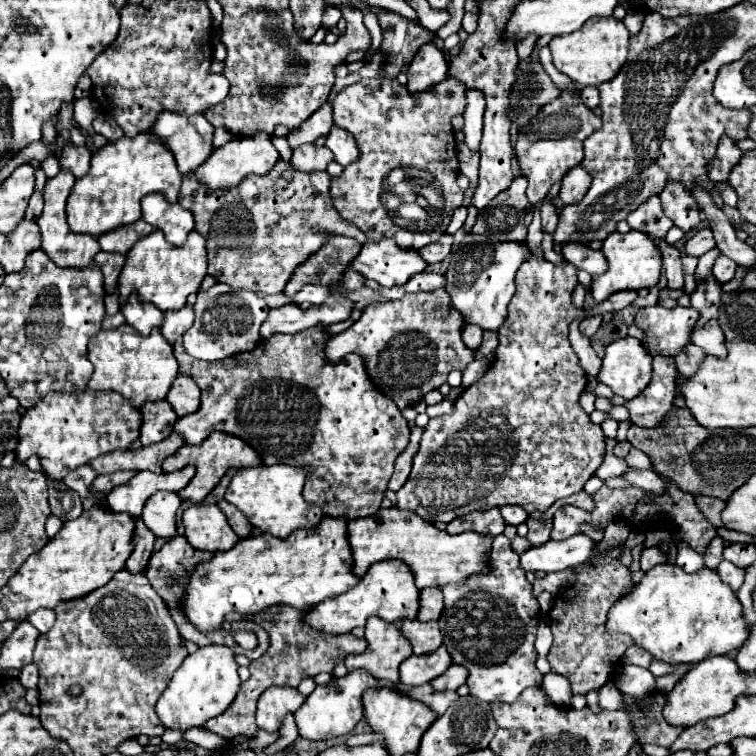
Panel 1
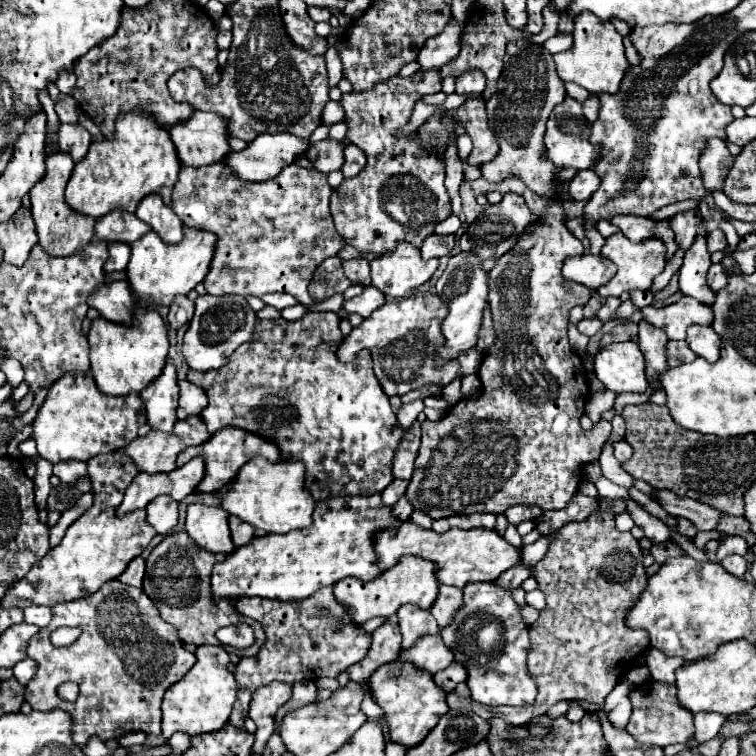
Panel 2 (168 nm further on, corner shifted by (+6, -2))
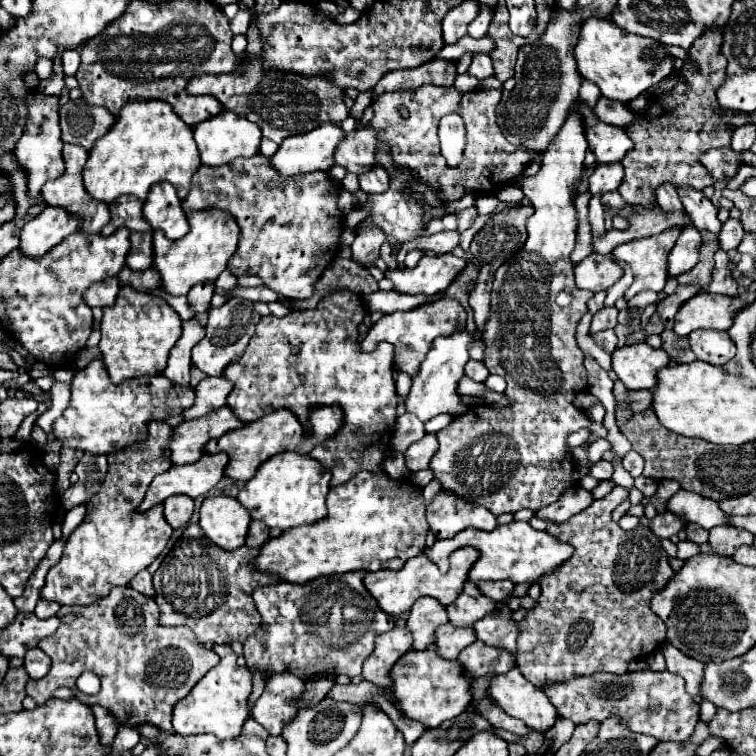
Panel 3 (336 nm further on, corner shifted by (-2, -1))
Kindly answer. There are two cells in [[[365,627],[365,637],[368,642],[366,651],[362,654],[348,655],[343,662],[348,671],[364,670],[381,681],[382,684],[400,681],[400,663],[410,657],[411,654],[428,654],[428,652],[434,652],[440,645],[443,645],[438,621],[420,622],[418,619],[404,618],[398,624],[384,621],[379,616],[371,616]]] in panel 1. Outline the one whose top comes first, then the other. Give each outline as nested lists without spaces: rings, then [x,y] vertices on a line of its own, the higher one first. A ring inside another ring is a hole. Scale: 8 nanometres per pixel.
[[[371,616],[365,627],[365,637],[368,642],[366,651],[362,654],[346,656],[343,662],[347,670],[364,670],[381,681],[382,684],[398,683],[400,681],[400,663],[413,654],[413,648],[408,638],[403,636],[398,623],[384,621],[379,616]]]
[[[418,619],[401,620],[398,624],[403,636],[412,645],[413,654],[421,655],[434,652],[443,645],[443,637],[438,621],[420,622]]]

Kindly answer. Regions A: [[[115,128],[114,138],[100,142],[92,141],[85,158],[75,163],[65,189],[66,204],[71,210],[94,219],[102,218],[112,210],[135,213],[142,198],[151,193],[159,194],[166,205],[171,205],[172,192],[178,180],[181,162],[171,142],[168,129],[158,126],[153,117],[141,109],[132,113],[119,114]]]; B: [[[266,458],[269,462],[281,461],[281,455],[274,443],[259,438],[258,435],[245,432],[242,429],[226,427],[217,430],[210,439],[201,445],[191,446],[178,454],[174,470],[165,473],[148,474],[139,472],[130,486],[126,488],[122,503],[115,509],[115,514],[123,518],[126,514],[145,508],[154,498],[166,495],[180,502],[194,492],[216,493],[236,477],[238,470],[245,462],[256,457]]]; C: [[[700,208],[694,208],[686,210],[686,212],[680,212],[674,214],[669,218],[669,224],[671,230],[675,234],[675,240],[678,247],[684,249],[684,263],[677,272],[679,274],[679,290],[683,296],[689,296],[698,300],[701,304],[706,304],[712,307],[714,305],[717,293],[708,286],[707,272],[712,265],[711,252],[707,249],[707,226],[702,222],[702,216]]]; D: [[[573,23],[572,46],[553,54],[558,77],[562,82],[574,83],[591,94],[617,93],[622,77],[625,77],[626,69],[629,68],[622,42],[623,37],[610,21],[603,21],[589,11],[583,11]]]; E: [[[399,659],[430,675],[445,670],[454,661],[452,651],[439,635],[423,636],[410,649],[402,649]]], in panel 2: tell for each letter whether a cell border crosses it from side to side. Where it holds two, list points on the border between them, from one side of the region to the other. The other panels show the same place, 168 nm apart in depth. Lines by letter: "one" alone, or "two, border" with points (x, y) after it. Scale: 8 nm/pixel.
A: one
B: two, border (177, 467), (192, 457), (199, 456), (203, 460), (204, 472), (194, 488), (195, 491)
C: two, border (701, 221), (697, 226), (694, 241), (687, 251)
D: one
E: one

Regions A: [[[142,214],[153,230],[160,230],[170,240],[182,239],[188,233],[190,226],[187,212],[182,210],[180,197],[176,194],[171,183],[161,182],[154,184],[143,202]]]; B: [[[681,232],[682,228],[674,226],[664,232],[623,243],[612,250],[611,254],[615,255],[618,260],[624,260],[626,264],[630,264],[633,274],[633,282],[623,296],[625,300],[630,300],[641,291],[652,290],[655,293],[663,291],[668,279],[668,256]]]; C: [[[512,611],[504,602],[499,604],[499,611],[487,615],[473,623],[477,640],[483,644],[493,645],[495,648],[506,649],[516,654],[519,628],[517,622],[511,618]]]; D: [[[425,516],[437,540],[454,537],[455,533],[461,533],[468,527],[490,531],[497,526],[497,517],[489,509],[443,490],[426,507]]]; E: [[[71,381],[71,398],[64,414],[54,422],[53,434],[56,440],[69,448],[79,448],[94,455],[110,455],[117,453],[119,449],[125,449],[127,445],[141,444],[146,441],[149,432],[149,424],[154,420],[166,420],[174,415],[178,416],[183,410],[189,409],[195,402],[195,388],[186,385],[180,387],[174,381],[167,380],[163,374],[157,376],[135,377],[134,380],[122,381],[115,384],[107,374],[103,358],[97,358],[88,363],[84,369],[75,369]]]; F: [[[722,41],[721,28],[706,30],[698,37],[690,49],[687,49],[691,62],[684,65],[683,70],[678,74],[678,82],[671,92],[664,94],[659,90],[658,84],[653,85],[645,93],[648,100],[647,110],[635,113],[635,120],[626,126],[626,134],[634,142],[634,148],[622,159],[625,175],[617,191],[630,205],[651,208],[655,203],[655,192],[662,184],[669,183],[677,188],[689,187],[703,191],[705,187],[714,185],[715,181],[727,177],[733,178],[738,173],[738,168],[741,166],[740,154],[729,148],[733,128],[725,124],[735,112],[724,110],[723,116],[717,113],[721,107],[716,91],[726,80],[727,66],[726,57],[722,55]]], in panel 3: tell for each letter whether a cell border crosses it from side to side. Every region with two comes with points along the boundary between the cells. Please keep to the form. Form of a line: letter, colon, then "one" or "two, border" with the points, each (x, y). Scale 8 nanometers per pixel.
A: one
B: one
C: one
D: one
E: one
F: two, border (728, 148), (709, 148), (697, 159), (715, 180)

